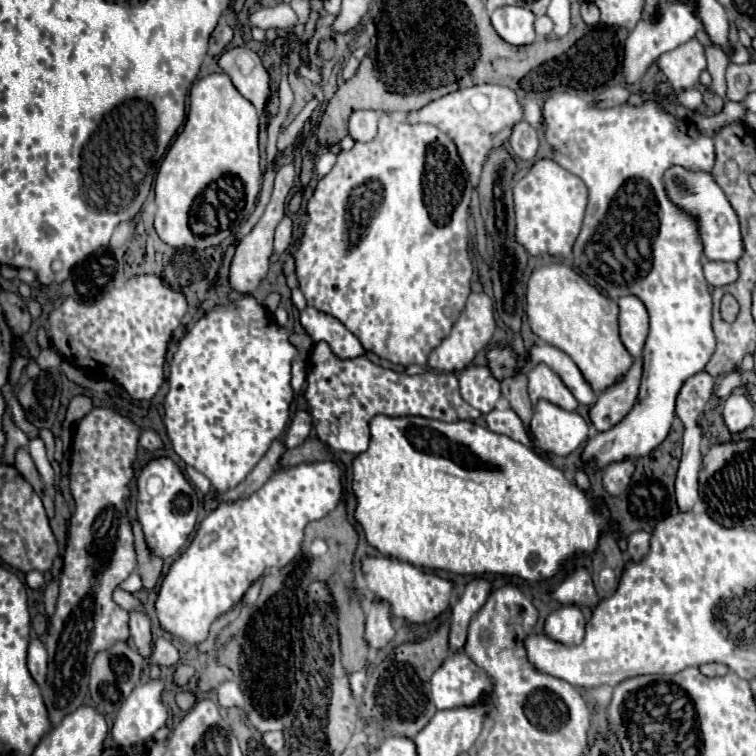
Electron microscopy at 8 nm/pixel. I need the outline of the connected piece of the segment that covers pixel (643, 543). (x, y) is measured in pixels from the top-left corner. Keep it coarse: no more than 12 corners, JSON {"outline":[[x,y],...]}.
{"outline":[[643,530],[628,536],[627,551],[640,562],[650,550],[650,537]]}

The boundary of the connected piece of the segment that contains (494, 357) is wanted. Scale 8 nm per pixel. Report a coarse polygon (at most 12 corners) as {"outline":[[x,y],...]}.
{"outline":[[492,348],[488,366],[502,380],[514,374],[516,358],[510,348]]}

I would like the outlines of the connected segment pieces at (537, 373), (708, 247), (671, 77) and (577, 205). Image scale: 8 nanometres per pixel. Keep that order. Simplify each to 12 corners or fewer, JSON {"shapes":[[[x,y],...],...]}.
{"shapes":[[[546,364],[528,372],[532,404],[544,398],[564,410],[576,410],[576,398]],[[676,166],[668,196],[698,218],[704,256],[738,262],[740,222],[712,174]],[[692,38],[658,58],[676,90],[698,84],[704,46]],[[554,160],[514,184],[516,240],[570,256],[588,188]]]}

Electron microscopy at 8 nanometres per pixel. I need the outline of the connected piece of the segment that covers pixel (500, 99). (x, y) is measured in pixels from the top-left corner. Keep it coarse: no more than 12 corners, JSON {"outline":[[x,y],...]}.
{"outline":[[482,84],[410,112],[456,140],[474,188],[524,120],[514,90]]}

